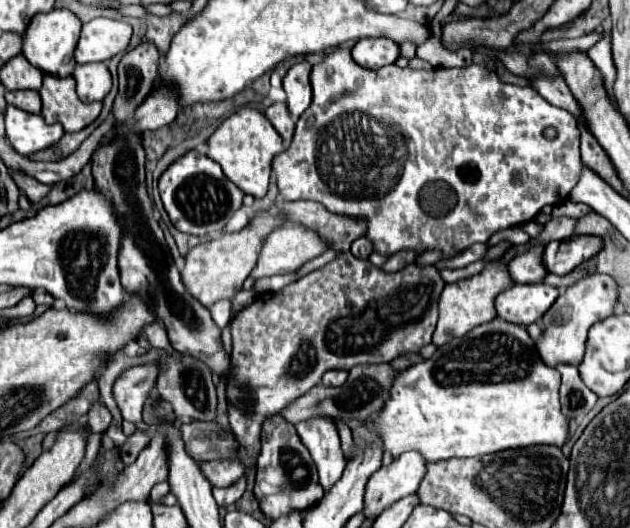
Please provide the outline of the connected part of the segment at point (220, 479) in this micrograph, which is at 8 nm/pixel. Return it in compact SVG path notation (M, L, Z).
M208 461L208 463L202 463L202 473L206 475L208 481L212 481L212 487L230 487L234 485L242 475L244 475L244 469L240 463L236 461Z

